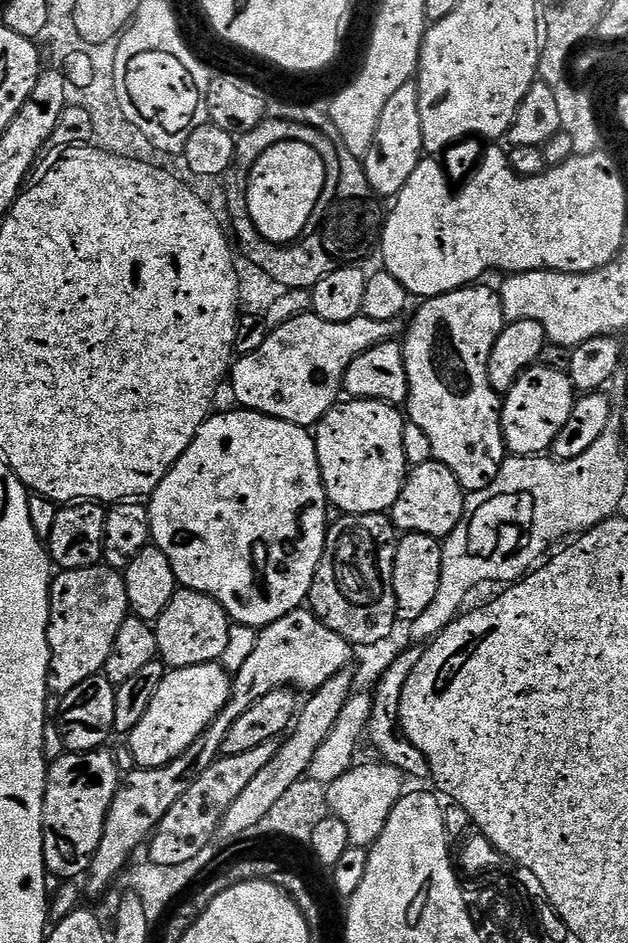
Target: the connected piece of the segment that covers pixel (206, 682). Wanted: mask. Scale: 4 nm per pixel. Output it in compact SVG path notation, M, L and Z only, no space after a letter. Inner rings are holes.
M219 662L165 671L162 686L158 686L158 694L150 702L150 710L146 710L142 722L130 734L130 747L137 765L162 768L181 756L212 725L214 718L218 718L231 693L232 676Z

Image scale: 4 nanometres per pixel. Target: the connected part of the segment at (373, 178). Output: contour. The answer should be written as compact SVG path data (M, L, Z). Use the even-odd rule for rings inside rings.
M419 83L403 84L390 97L382 110L382 118L378 122L378 130L374 134L374 142L370 150L362 157L366 178L370 182L373 193L377 197L399 196L402 186L410 182L410 174L422 167L420 156L425 155L424 139L422 138L422 114L420 113Z

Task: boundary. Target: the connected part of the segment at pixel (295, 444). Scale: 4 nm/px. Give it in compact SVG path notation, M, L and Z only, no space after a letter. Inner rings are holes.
M247 410L209 415L207 422L198 430L194 442L190 442L182 458L178 458L178 462L169 470L166 478L162 478L160 485L152 491L147 505L152 531L151 543L160 548L162 554L166 554L166 558L170 558L170 566L174 566L177 581L185 588L198 590L217 600L228 611L229 621L259 630L278 622L278 618L286 618L286 614L295 612L307 601L314 582L314 574L318 570L318 562L324 553L324 539L327 538L330 527L330 505L322 482L322 470L318 466L316 438L307 427Z

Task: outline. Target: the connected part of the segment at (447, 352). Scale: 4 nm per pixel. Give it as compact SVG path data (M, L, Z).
M469 286L425 299L416 312L412 325L408 324L402 336L408 398L406 416L430 438L432 459L446 466L458 478L465 493L486 490L498 478L498 470L505 462L504 431L500 425L501 393L490 386L488 363L490 350L506 323L499 291L493 288Z

